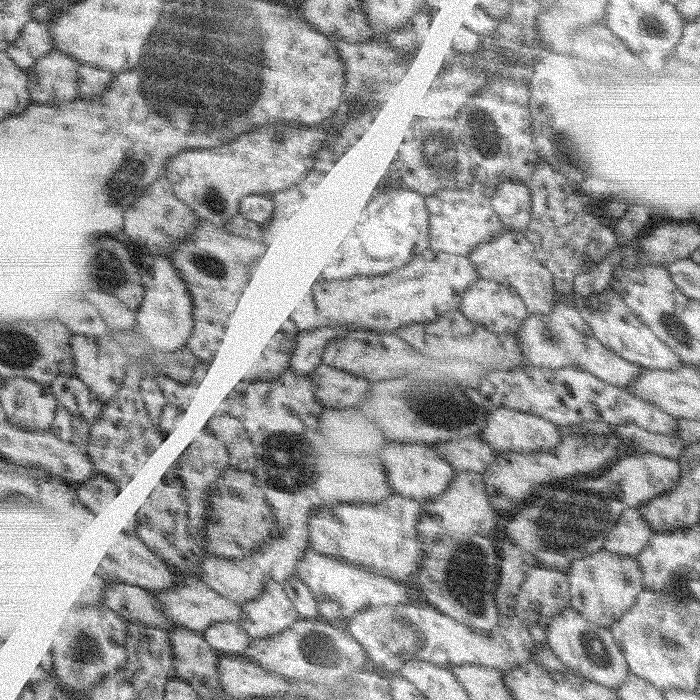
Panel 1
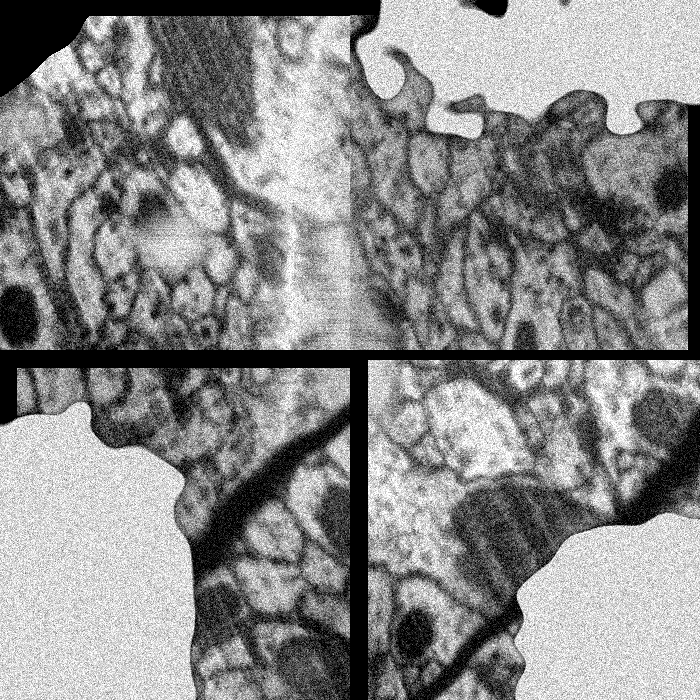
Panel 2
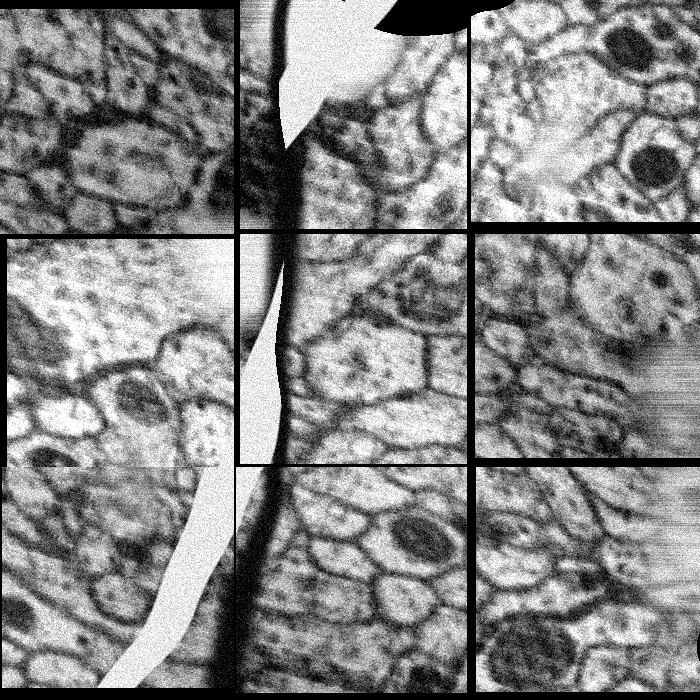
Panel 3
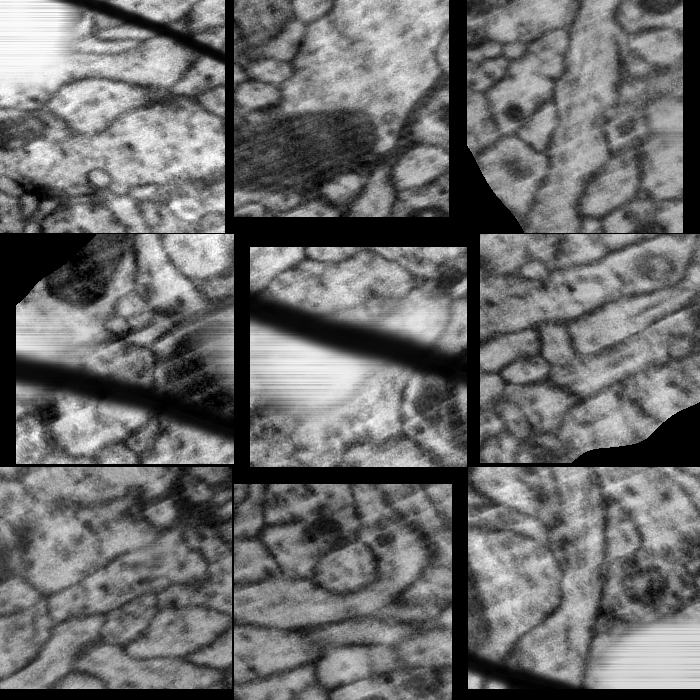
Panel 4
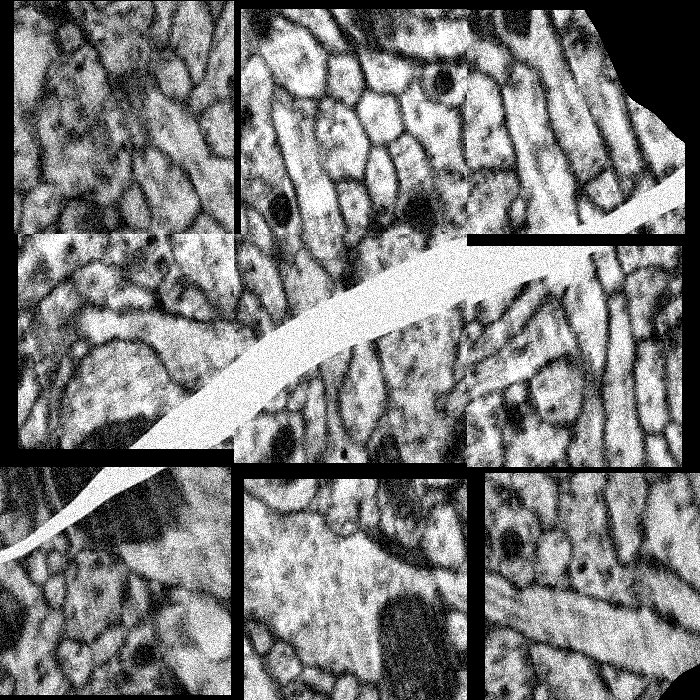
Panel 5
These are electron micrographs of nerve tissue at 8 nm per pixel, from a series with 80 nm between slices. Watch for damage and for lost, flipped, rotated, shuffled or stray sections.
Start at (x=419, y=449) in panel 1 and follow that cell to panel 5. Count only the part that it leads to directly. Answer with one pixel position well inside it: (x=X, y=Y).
(x=380, y=115)

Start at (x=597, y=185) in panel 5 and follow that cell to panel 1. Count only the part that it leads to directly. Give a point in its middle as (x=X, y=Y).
(x=275, y=612)

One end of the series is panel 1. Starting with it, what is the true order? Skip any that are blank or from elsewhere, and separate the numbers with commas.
1, 2, 3, 4, 5

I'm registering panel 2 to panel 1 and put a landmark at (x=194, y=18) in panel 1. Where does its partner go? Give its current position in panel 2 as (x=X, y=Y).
(x=552, y=514)

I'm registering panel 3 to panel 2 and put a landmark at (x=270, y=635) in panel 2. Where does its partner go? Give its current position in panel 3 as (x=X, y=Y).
(x=482, y=669)

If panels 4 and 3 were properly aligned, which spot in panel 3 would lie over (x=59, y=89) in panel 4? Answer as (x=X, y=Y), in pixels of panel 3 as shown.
(x=211, y=401)

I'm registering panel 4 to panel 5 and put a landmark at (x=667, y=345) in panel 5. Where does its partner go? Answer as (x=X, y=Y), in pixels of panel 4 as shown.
(x=407, y=677)

